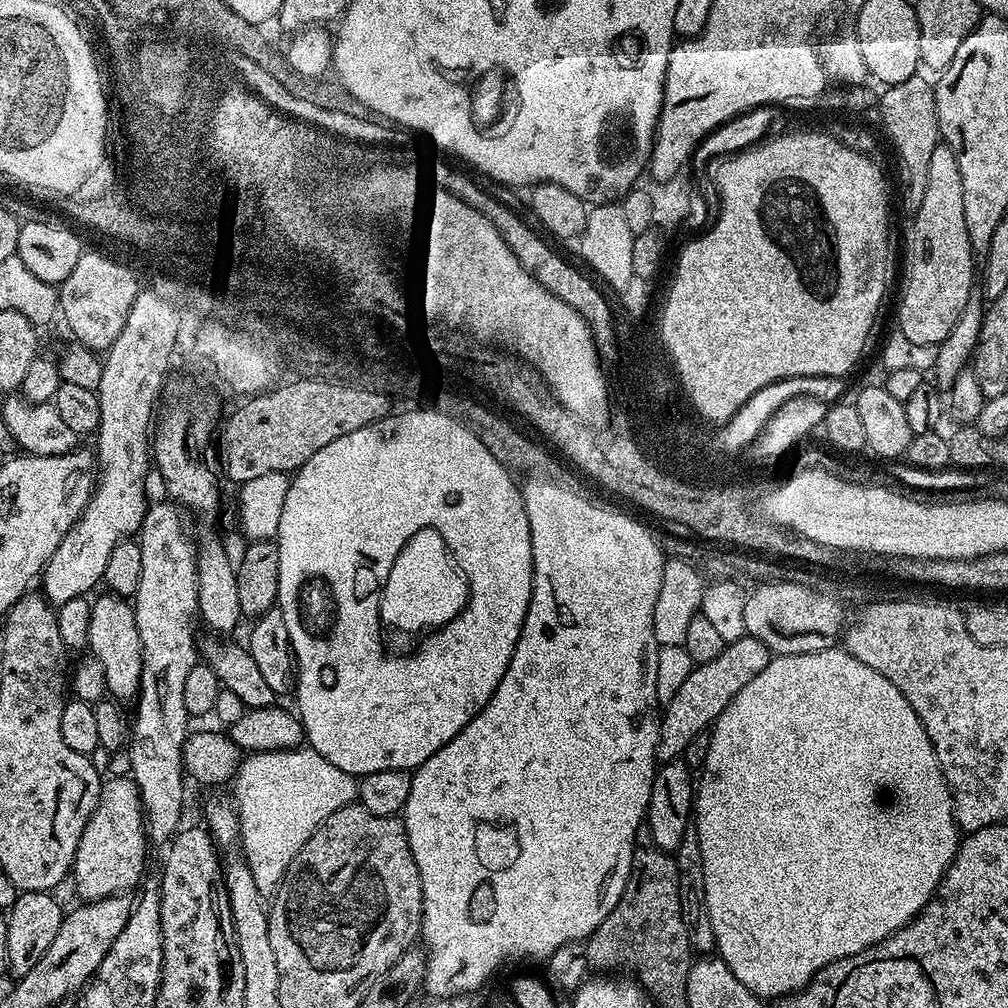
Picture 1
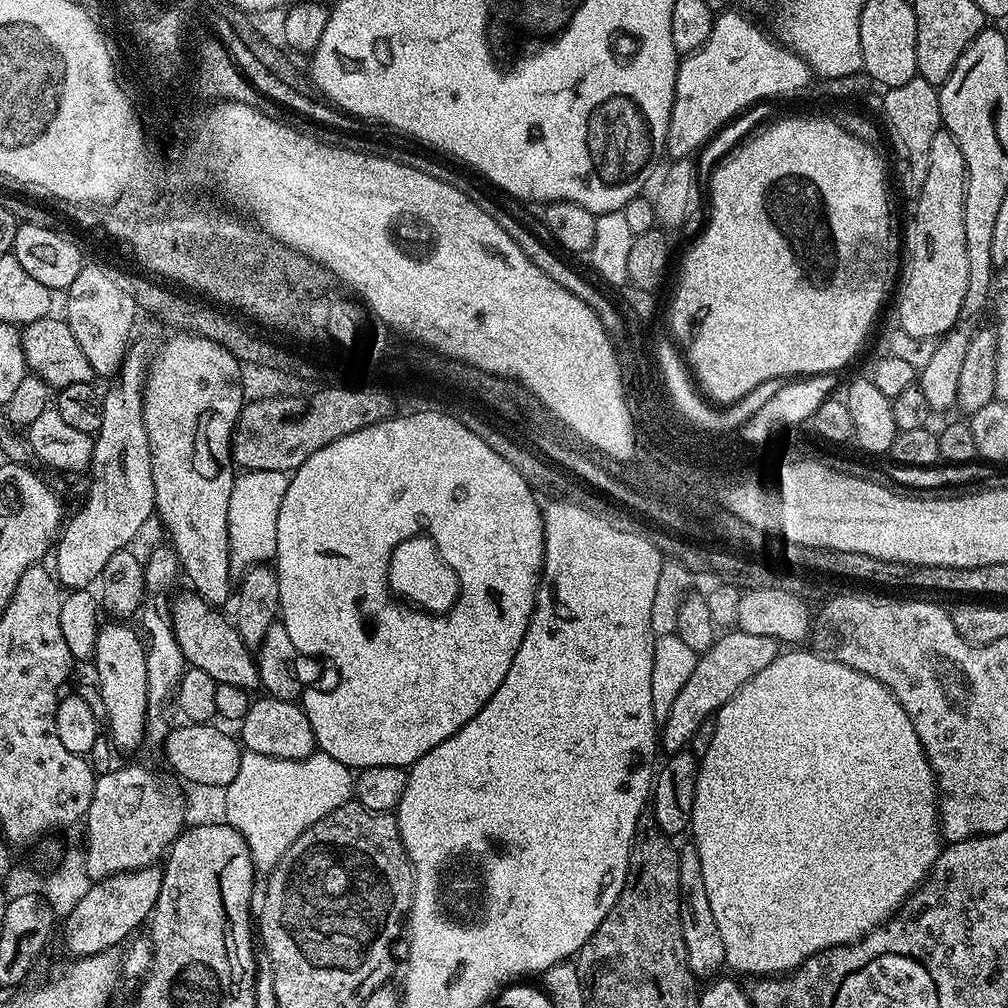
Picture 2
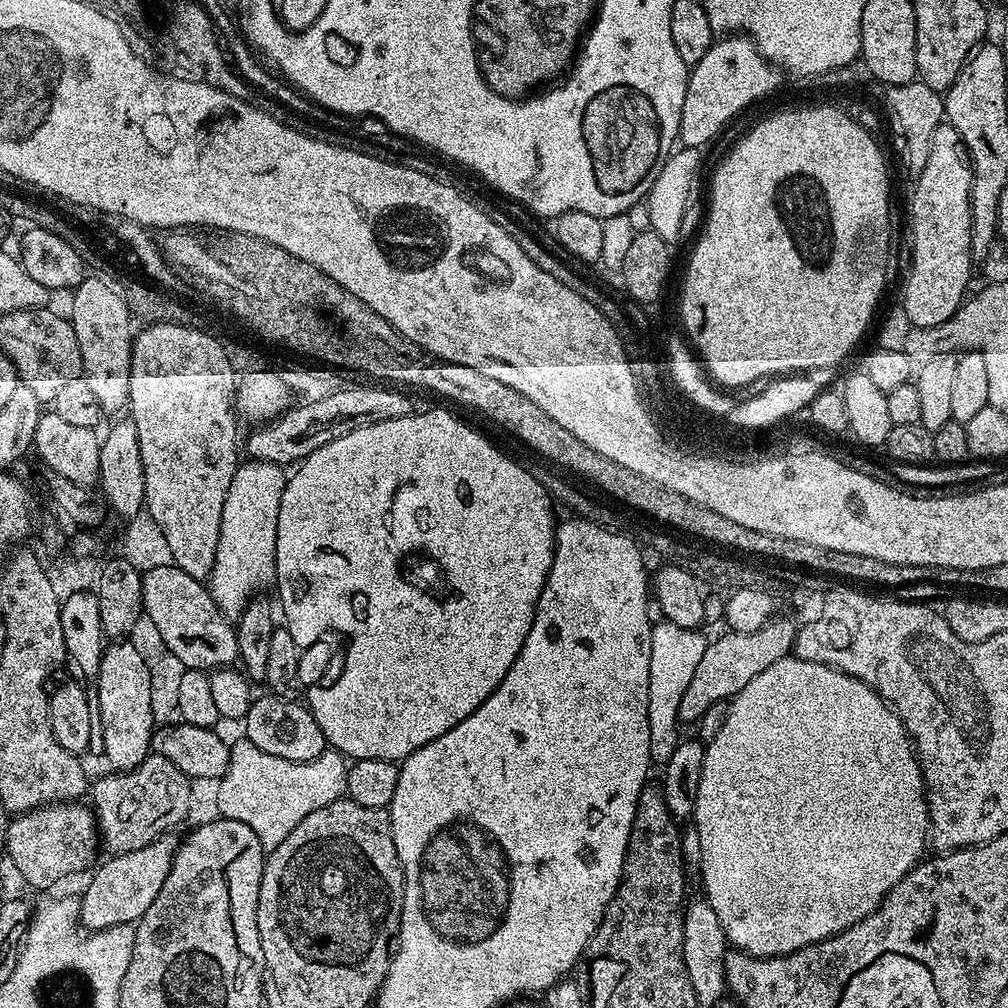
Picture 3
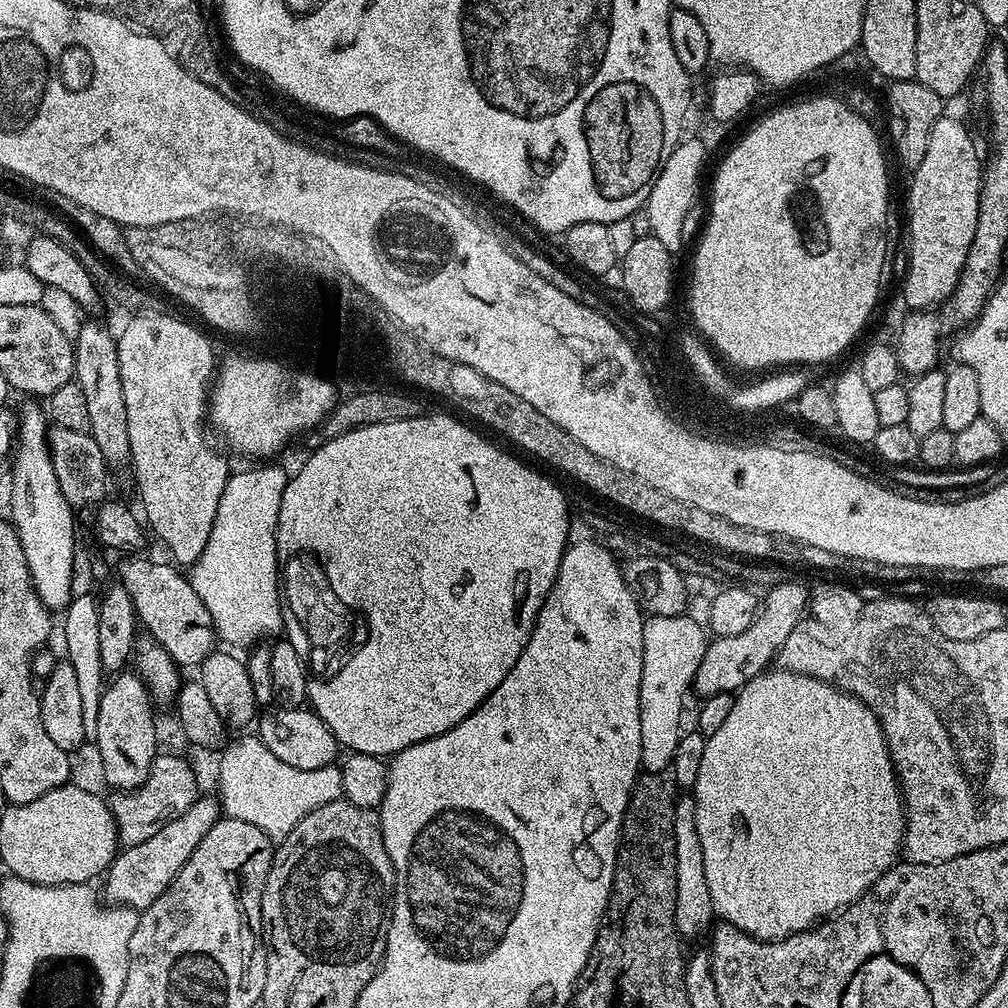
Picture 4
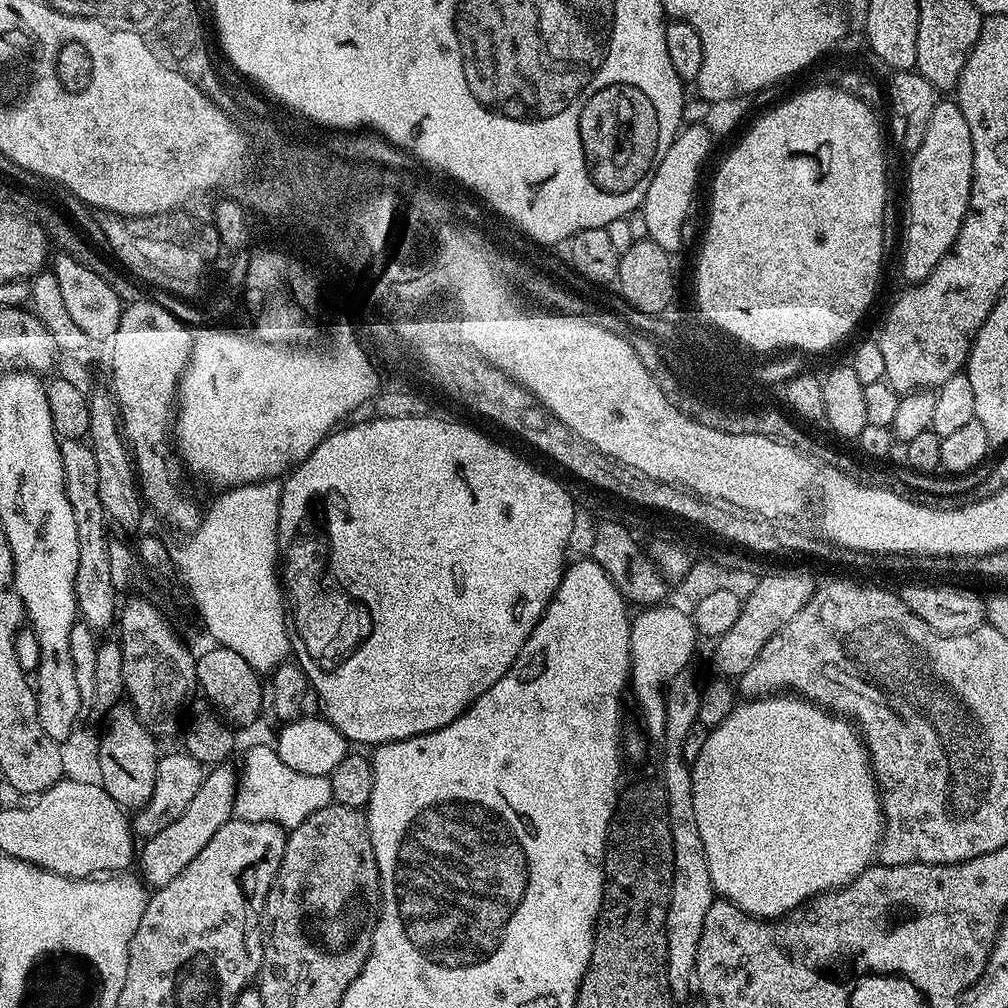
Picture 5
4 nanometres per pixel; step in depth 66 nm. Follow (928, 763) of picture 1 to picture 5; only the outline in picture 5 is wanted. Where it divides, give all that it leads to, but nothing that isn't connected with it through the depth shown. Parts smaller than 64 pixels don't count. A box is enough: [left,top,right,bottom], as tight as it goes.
[690,694,884,920]

